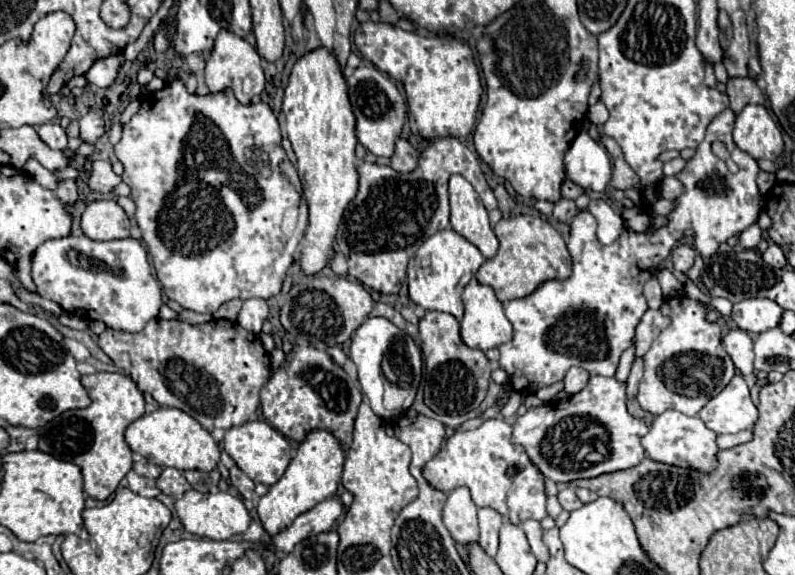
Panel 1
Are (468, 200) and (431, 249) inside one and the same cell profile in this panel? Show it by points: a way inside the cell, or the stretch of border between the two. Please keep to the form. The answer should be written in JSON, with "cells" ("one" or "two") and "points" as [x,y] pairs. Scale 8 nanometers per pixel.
{"cells":"two","points":[[450,228],[453,228],[461,237],[465,237],[469,243],[473,243],[486,260]]}

